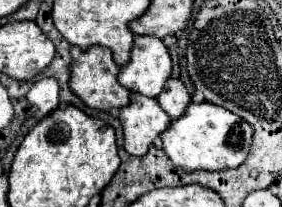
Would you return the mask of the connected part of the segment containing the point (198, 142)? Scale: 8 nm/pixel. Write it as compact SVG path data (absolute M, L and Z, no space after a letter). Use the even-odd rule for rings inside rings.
M191 103L181 119L175 119L171 127L161 135L163 151L173 161L175 167L183 171L225 171L239 167L247 155L253 141L253 127L239 115L227 111L225 107L213 103Z

